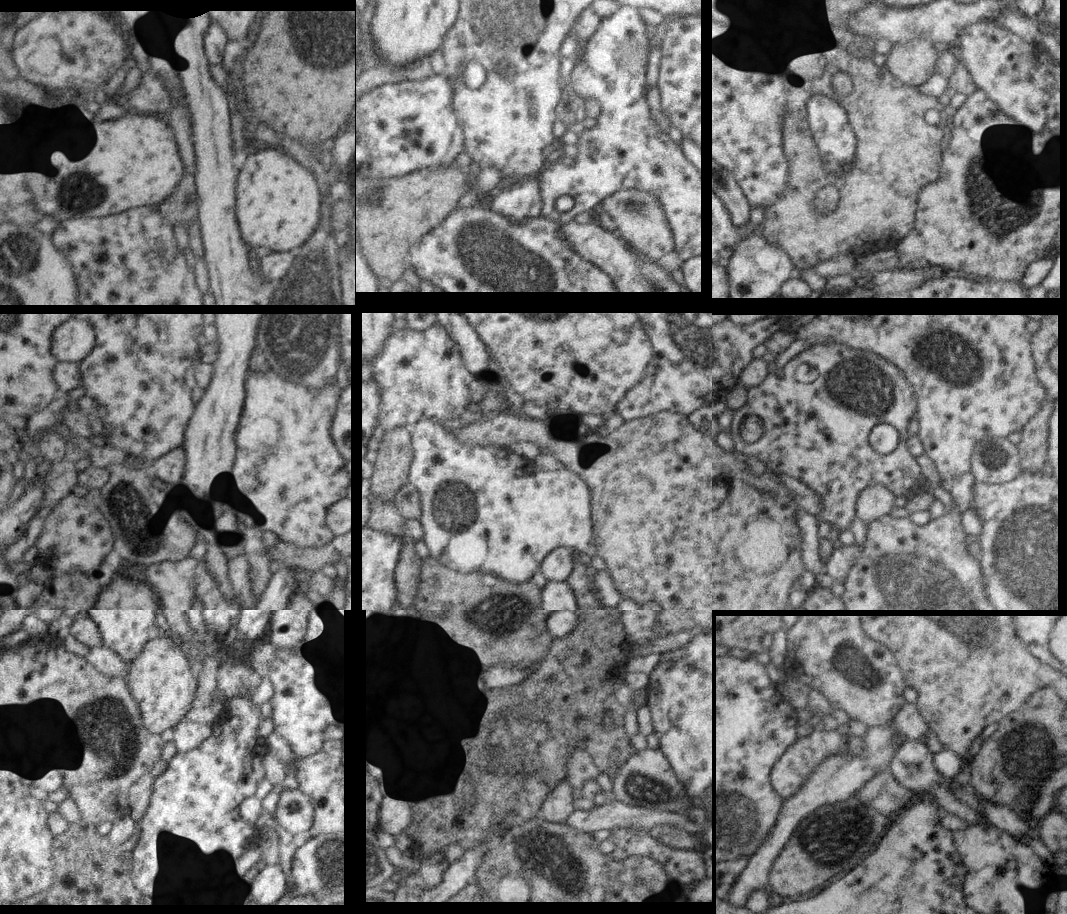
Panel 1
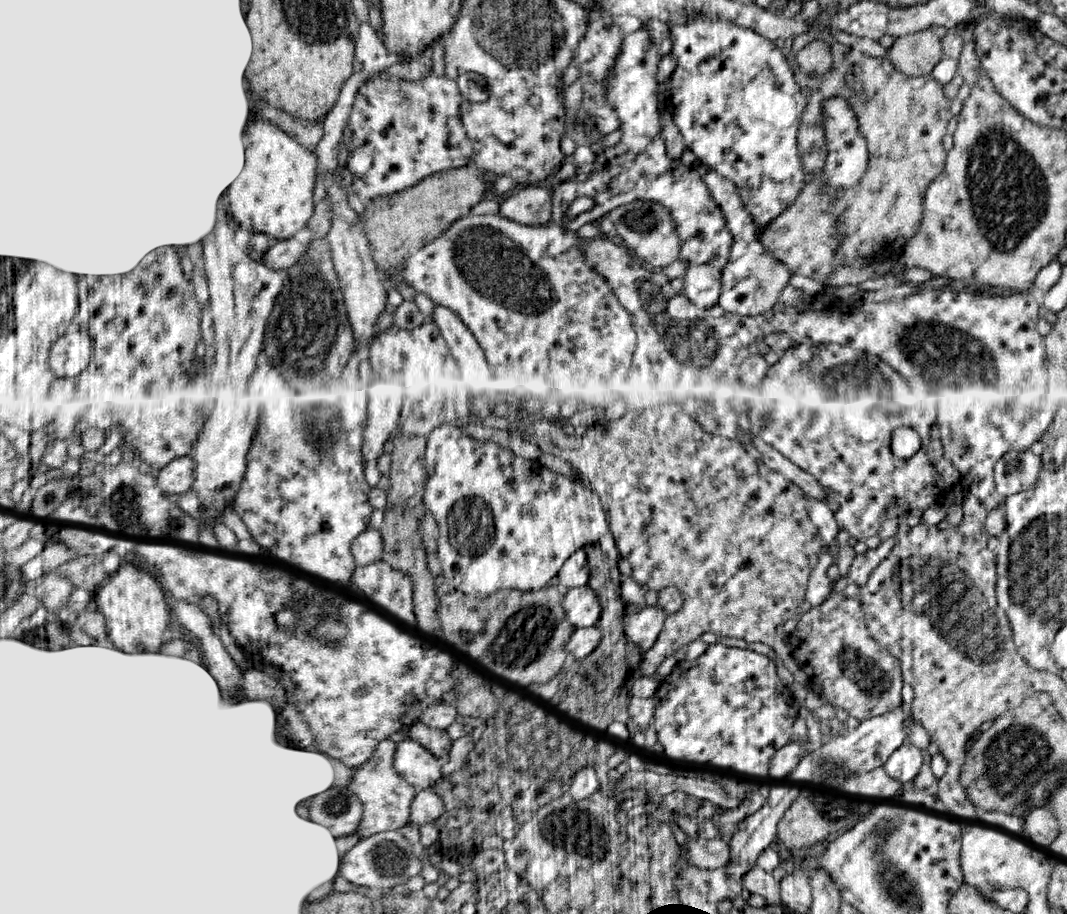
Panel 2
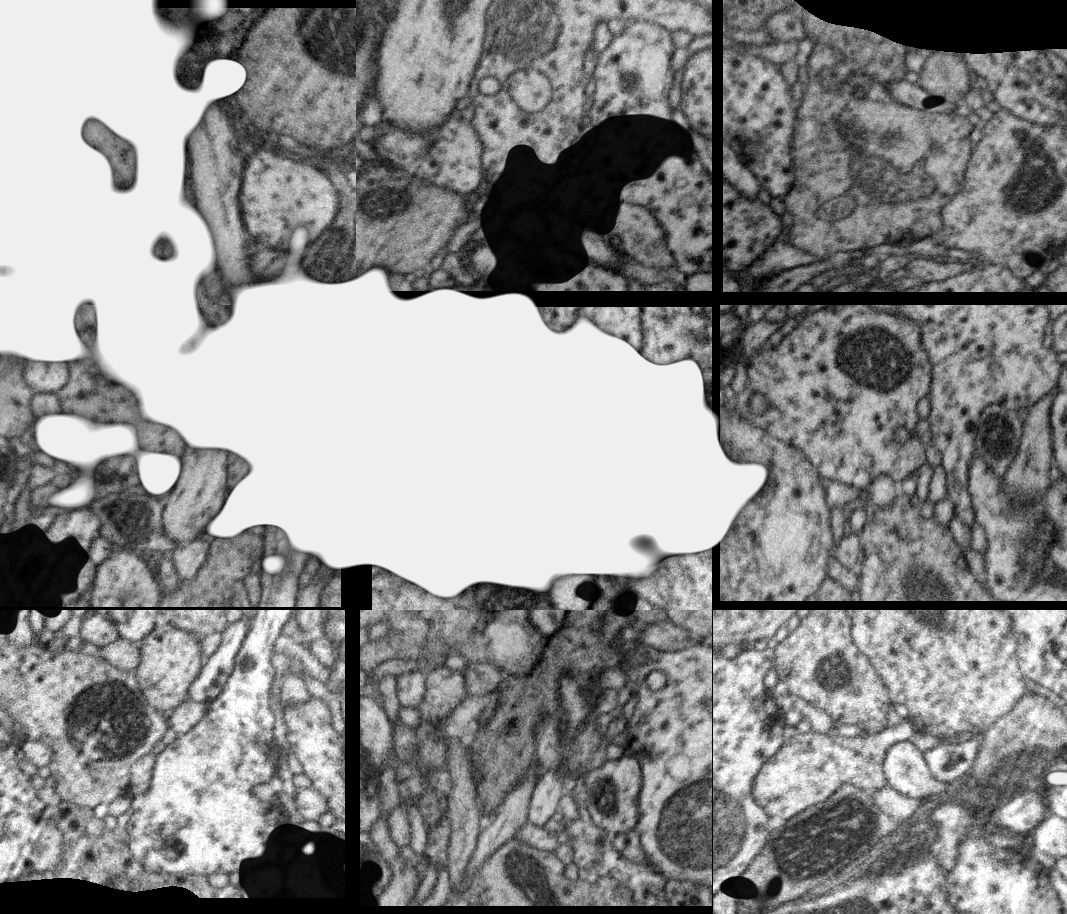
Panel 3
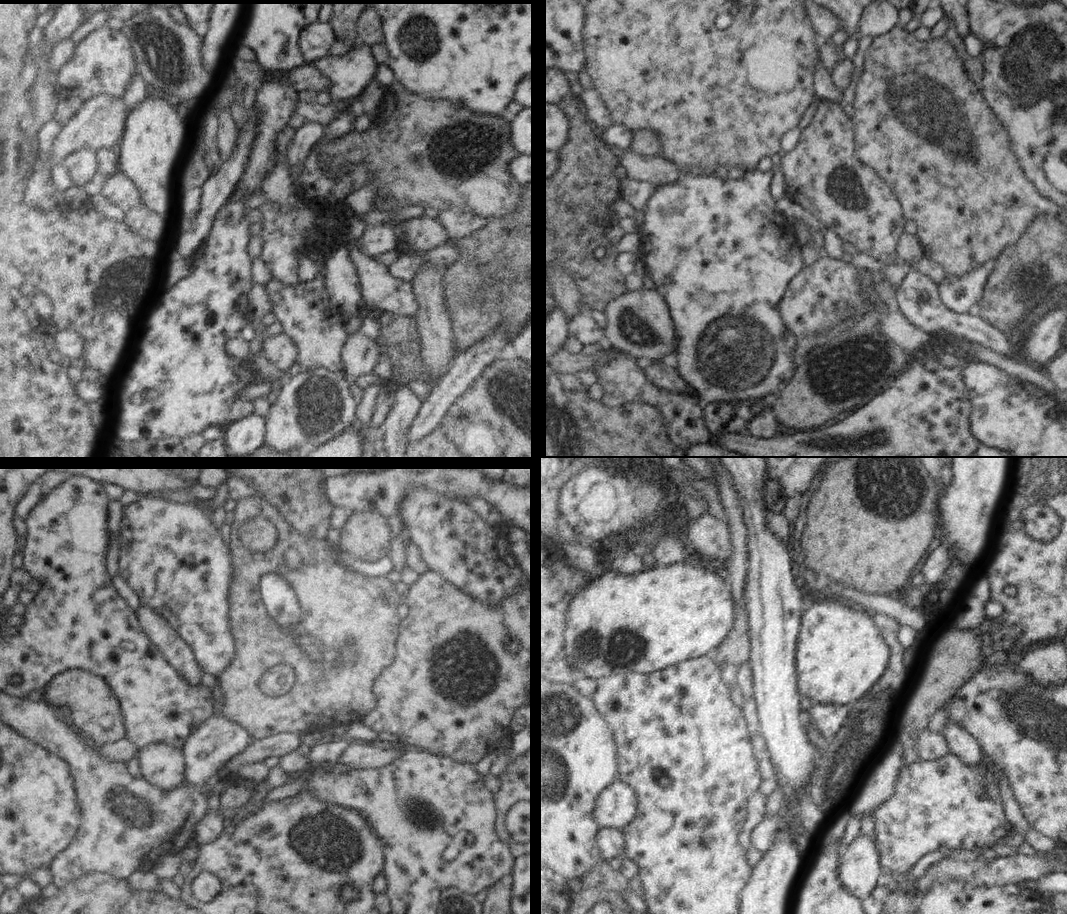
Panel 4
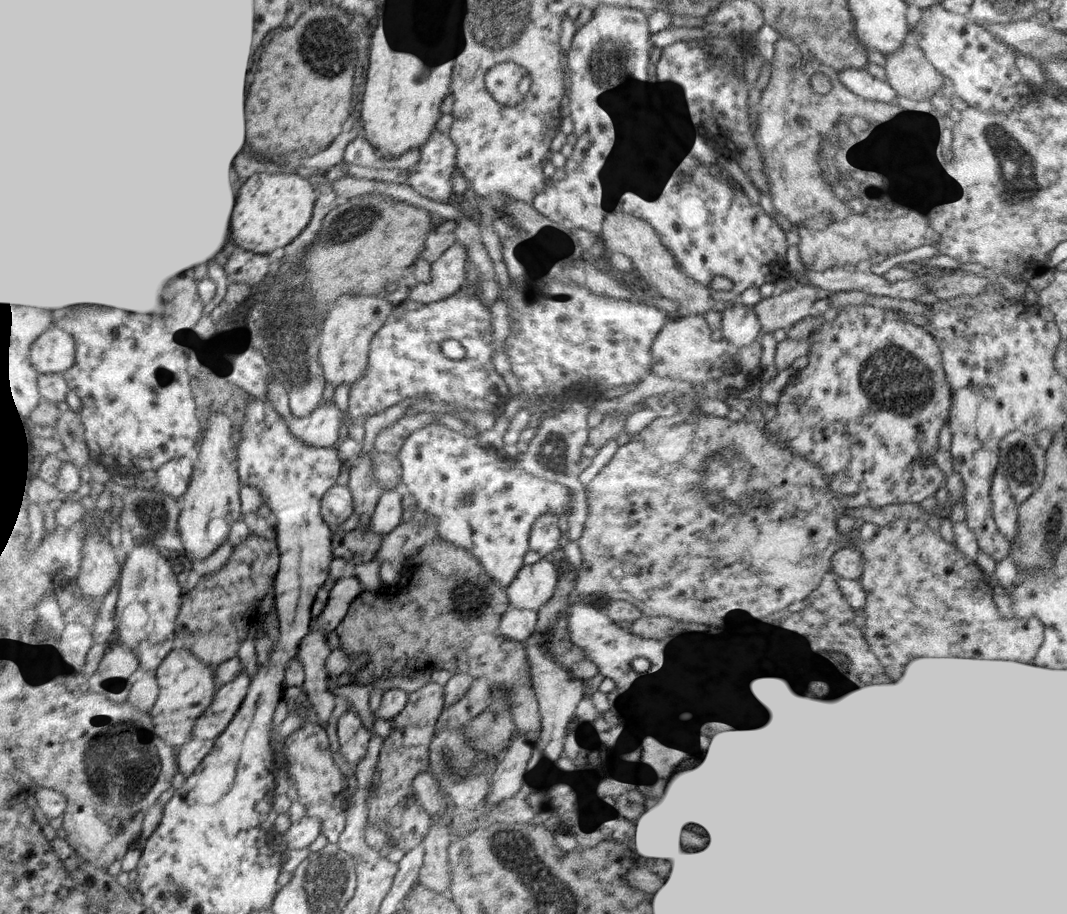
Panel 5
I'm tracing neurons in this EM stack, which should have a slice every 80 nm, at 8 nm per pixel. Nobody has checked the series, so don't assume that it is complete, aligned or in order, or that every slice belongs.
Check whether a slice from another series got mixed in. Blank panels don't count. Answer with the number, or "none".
none

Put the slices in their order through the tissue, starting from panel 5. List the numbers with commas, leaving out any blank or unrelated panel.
5, 3, 4, 1, 2

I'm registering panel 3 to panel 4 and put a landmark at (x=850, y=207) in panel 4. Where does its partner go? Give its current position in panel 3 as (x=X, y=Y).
(x=841, y=690)

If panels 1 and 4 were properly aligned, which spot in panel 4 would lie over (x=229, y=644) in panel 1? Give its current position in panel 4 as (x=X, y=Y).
(x=215, y=182)

